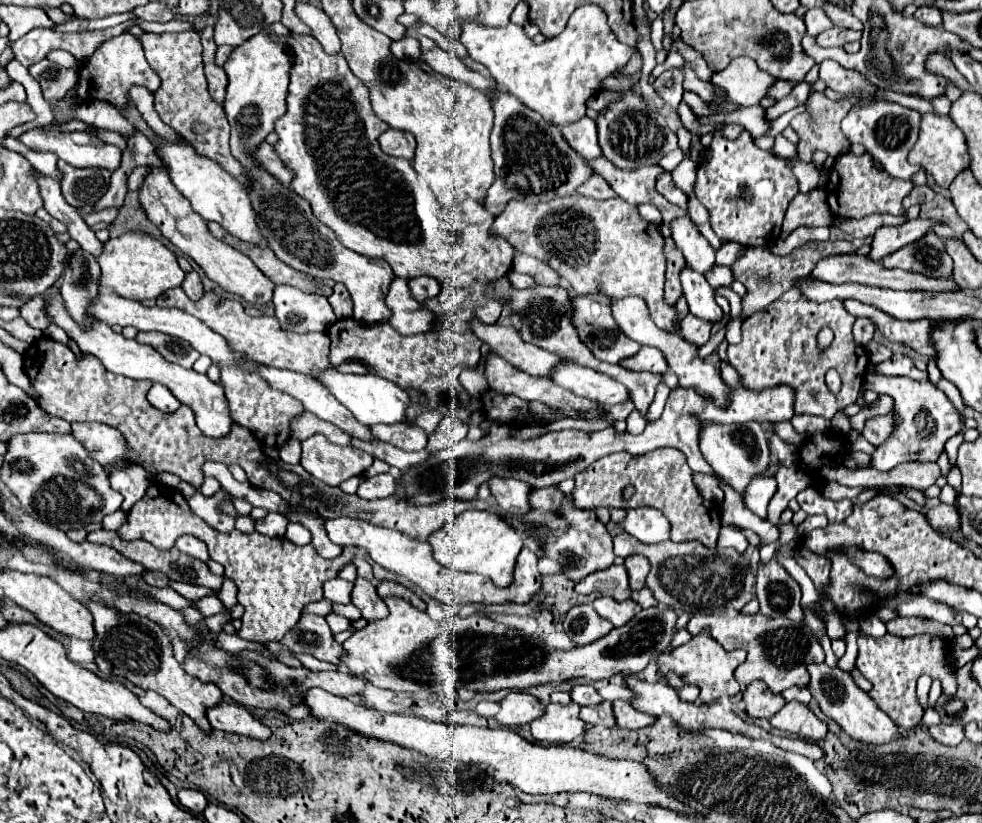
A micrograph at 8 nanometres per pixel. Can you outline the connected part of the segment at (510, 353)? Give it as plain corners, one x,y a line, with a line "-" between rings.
472,322
472,330
476,330
478,338
490,344
492,352
520,368
522,372
536,376
536,378
550,378
552,370
564,362
560,356
540,350
538,346
526,344
518,330
512,326
484,326
480,322

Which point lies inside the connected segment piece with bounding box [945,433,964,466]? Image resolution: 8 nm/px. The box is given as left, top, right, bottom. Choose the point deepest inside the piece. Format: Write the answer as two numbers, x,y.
951,447

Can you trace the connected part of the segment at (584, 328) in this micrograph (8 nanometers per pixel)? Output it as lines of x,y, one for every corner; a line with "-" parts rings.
570,296
570,302
572,302
572,324
578,330
580,340
592,350
592,354
598,360
614,364
614,362
620,362
624,356
632,356
632,354
636,354
640,350
640,344
630,340
620,330
620,326
616,324
616,320
612,316
610,306
606,306
602,302
596,302
590,296

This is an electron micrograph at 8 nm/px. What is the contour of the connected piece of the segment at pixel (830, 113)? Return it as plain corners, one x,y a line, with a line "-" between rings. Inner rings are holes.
814,92
806,104
810,106
810,112
796,114
792,118
792,126
800,136
800,160
812,160
814,150
830,150
832,156
838,156
842,150
848,150
850,142
840,130
840,120
848,114
852,102
832,102
824,94

